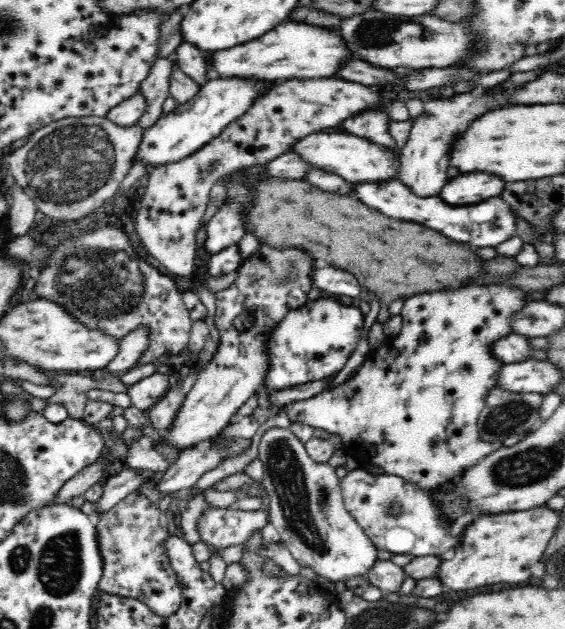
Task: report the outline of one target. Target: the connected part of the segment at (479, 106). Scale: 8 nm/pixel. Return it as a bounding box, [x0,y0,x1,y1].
[399,82,515,198]

